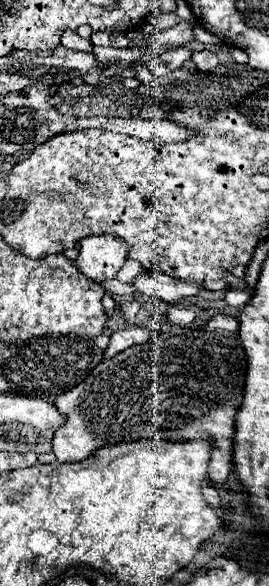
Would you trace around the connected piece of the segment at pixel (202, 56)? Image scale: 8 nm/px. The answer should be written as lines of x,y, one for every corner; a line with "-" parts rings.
199,50
199,52
193,54
193,58
195,58
195,64
197,64
199,72
213,72
219,64
217,54
211,52
211,50

